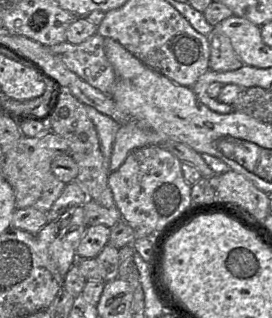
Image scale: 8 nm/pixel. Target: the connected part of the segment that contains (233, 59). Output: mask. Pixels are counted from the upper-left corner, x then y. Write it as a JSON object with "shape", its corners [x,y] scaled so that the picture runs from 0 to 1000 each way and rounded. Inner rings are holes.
{"shape":[[[809,72],[783,85],[761,116],[772,145],[768,217],[831,226],[879,217],[897,204],[846,123],[816,101]]]}

